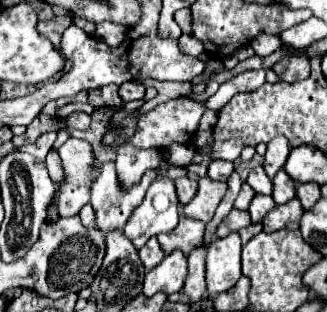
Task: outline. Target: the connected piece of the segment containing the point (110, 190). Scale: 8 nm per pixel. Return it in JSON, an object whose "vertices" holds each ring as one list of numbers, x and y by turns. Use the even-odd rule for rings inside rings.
{"vertices":[[145,171,139,183,123,189,117,175,97,175,91,187,91,205,97,213,97,227,101,231,123,229,131,211,143,201,147,187,155,179,155,171]]}

